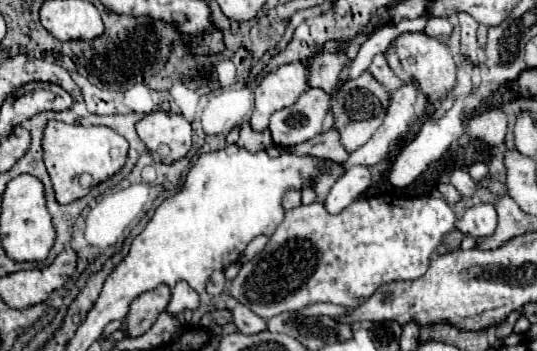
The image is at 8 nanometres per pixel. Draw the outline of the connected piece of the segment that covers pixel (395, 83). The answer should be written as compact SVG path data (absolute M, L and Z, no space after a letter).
M377 54L377 56L373 58L369 72L371 72L389 92L395 92L395 88L401 88L401 86L403 86L403 82L391 72L385 54Z

